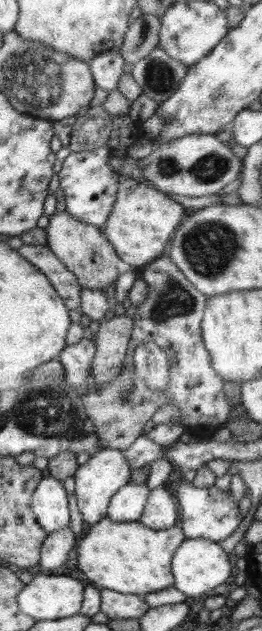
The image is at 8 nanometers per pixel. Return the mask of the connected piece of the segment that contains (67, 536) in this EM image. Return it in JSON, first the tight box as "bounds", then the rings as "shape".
{"bounds":[38,527,77,573],"shape":[[[71,527],[48,533],[44,538],[43,550],[41,553],[41,566],[38,571],[49,573],[67,562],[67,554],[73,554],[77,545],[77,538]]]}

